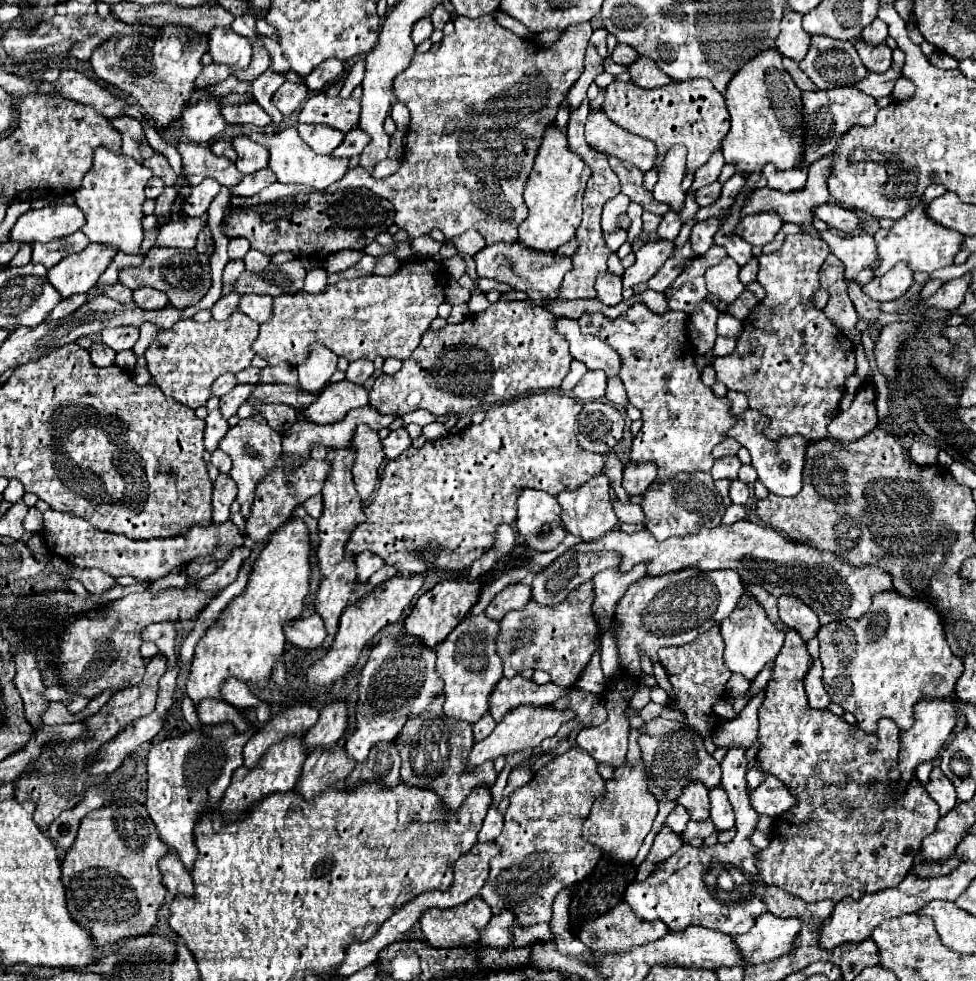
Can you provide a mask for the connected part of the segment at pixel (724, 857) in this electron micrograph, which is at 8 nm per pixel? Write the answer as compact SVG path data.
M729 748L721 762L721 772L721 788L725 790L737 816L735 838L727 844L715 844L711 848L683 846L663 862L661 872L653 872L645 882L635 882L625 890L625 900L639 918L649 922L663 920L671 932L685 932L689 926L703 926L729 936L739 936L753 928L759 914L767 912L763 900L767 884L761 882L757 868L749 864L749 836L757 830L759 814L753 806L749 806L745 750Z

